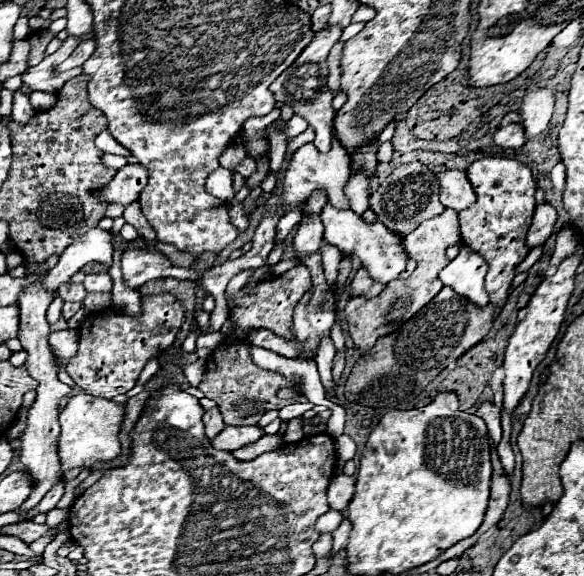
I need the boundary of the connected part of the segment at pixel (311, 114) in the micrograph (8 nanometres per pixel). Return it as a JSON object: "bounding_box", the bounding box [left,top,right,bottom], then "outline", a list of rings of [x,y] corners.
{"bounding_box":[269,27,341,153],"outline":[[[327,27],[321,33],[317,33],[313,43],[299,55],[299,59],[291,67],[287,67],[269,87],[279,105],[291,105],[293,113],[309,123],[309,127],[315,131],[313,143],[323,153],[331,147],[333,117],[335,117],[335,111],[331,107],[333,93],[327,87],[327,53],[339,41],[339,37],[341,37],[341,27]]]}

